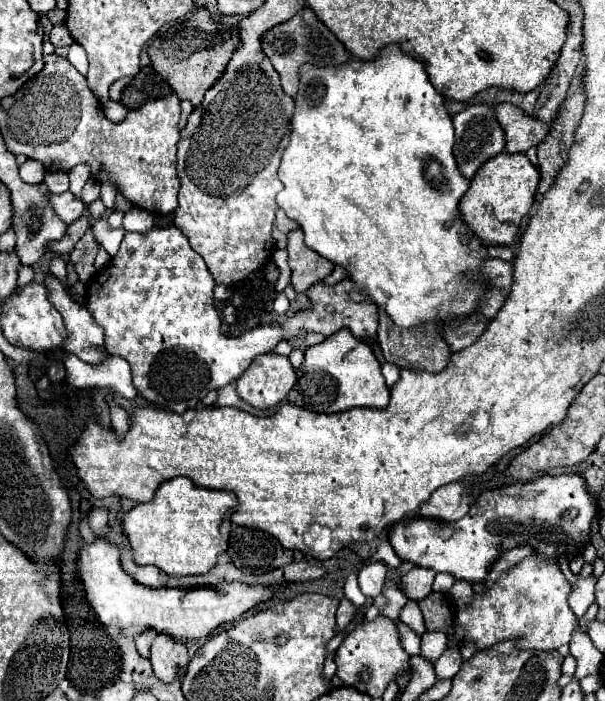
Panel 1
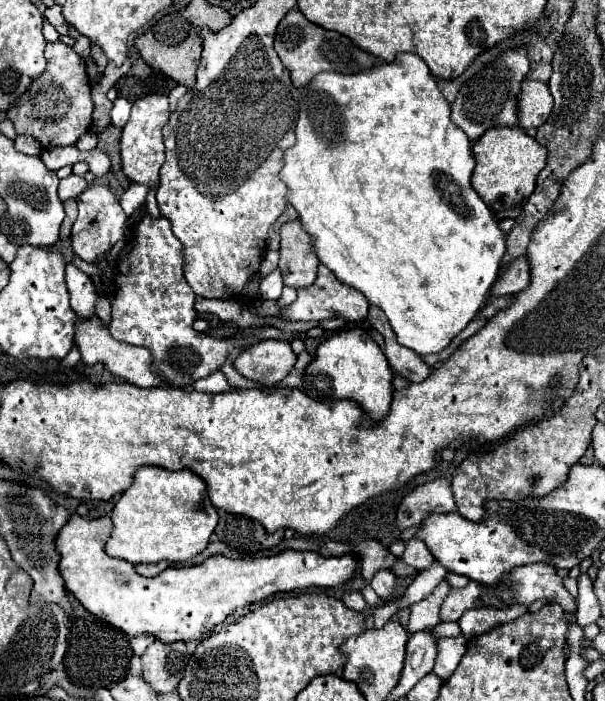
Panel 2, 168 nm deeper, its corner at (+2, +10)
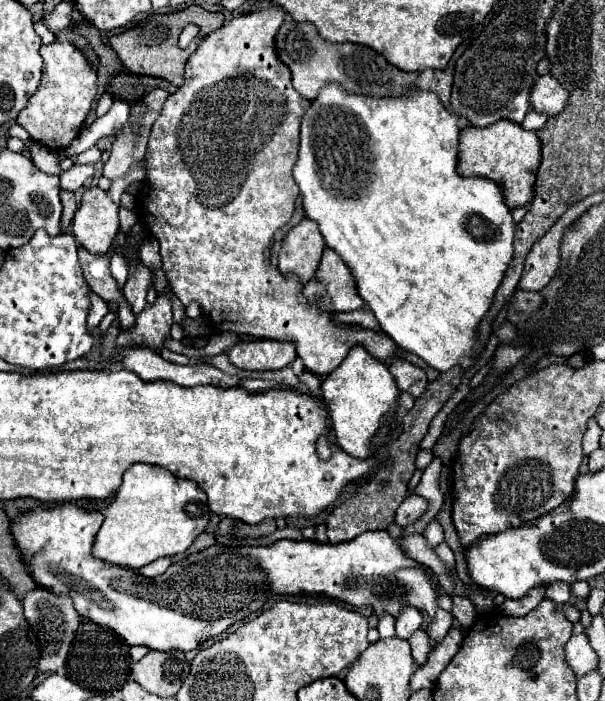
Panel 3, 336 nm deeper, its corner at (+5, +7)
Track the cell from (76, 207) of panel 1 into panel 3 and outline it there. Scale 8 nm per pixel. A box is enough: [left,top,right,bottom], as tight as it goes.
[60,164,94,192]

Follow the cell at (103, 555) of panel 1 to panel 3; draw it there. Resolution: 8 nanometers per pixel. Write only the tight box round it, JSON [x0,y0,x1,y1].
[12,502,450,652]

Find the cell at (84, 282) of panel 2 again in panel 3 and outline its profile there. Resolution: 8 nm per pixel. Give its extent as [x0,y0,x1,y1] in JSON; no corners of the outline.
[88,294,108,330]

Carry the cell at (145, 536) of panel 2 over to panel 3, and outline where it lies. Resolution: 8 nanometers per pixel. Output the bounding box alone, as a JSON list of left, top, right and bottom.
[92,464,208,570]

